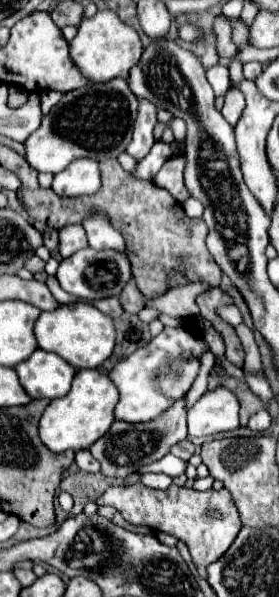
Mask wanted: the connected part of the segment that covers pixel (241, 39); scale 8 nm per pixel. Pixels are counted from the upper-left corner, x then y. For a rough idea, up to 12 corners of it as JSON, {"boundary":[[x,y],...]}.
{"boundary":[[230,19],[234,27],[234,43],[250,45],[250,31],[240,25],[240,19]]}

